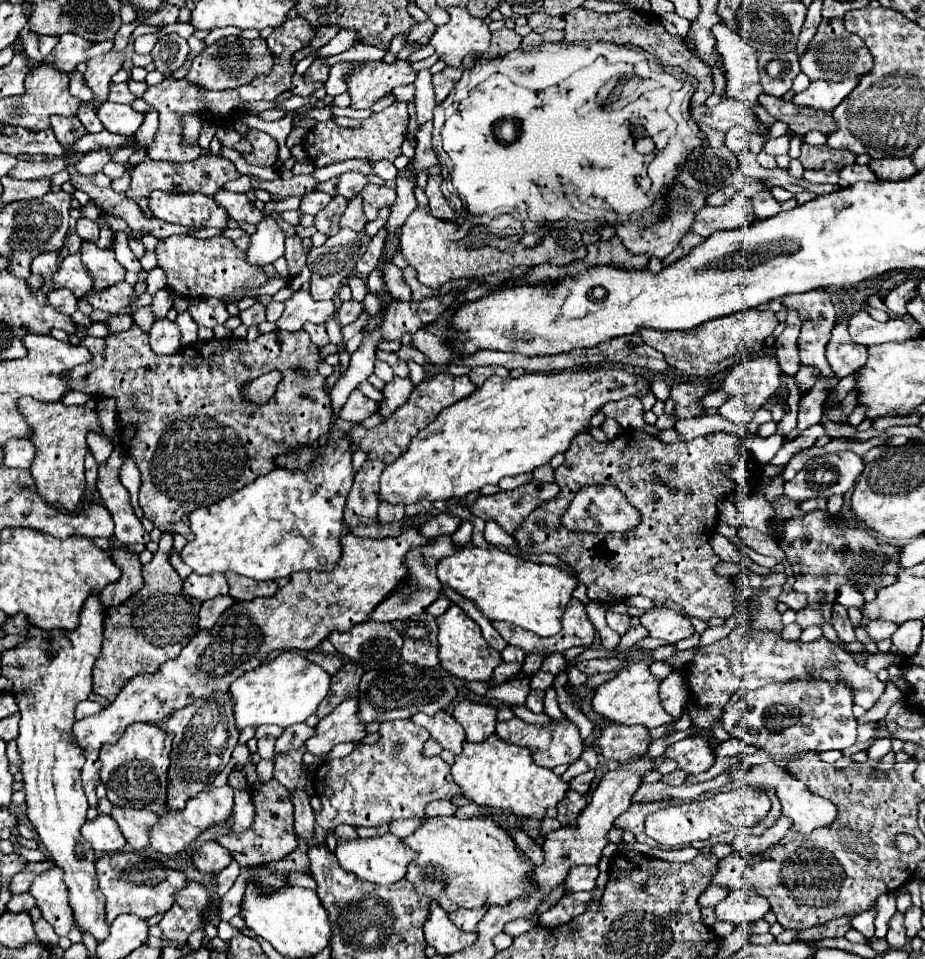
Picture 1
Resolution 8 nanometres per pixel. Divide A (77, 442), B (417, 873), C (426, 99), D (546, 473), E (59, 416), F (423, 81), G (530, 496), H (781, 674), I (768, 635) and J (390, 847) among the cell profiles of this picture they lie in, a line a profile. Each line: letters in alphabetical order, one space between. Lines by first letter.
A E
B
C F
D
G
H I
J

